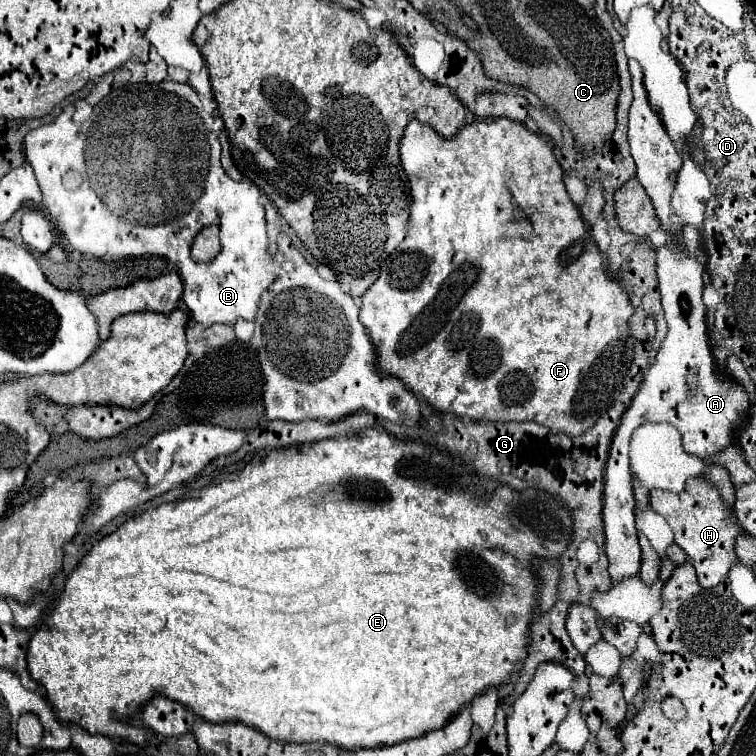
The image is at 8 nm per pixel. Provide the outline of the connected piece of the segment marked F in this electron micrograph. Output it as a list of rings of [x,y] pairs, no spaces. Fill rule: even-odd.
[[[497,117],[493,121],[473,121],[465,125],[455,137],[445,139],[433,127],[419,123],[413,119],[405,135],[401,139],[401,163],[411,181],[411,229],[407,231],[405,241],[391,253],[391,261],[383,265],[381,277],[363,295],[361,307],[361,323],[367,327],[367,333],[377,349],[377,367],[385,375],[393,375],[415,393],[425,397],[441,413],[453,413],[459,417],[469,417],[471,421],[533,421],[549,427],[553,433],[565,435],[579,435],[579,429],[591,429],[597,419],[613,405],[615,397],[619,397],[625,389],[625,377],[631,369],[633,361],[633,337],[629,331],[629,319],[635,313],[627,289],[621,287],[617,279],[613,279],[607,271],[607,257],[599,251],[591,227],[583,219],[581,211],[575,207],[571,197],[565,191],[563,183],[563,169],[555,159],[555,143],[543,135],[527,129],[523,123],[511,121],[507,117]],[[519,177],[527,179],[523,185],[539,187],[535,193],[529,193],[529,209],[518,209],[529,221],[515,221],[513,219],[513,201],[509,201],[511,179]]]

